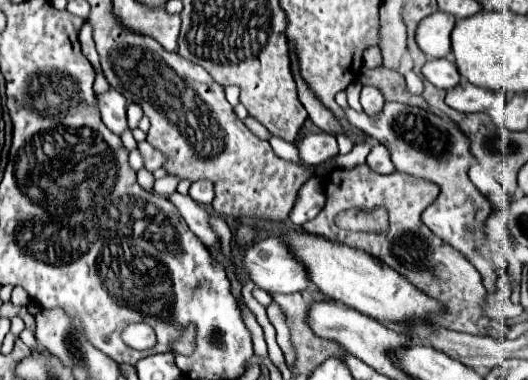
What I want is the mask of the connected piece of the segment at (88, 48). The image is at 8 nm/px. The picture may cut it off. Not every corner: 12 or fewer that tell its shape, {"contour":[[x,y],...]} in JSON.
{"contour":[[84,23],[80,29],[82,53],[96,71],[100,71],[92,25]]}

